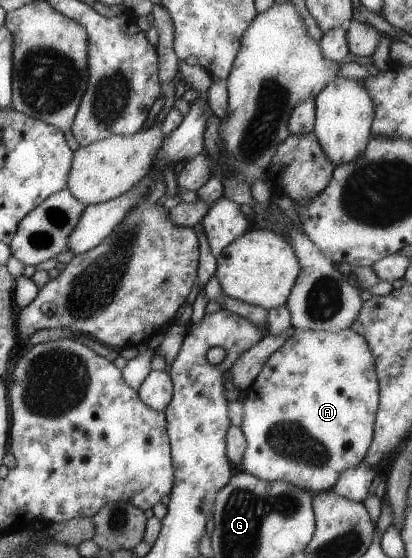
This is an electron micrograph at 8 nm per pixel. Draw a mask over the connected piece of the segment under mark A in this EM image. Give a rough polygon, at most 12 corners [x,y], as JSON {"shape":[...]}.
{"shape":[[295,329],[245,390],[239,468],[327,491],[371,444],[365,339]]}

